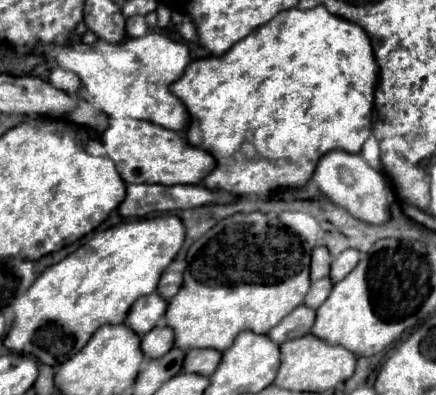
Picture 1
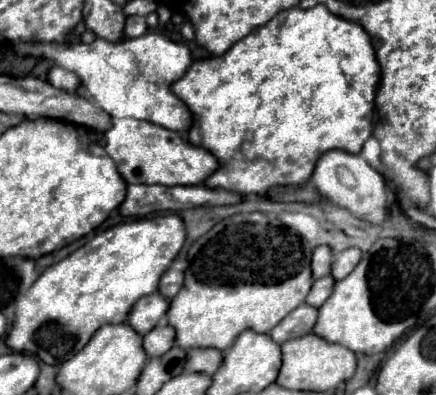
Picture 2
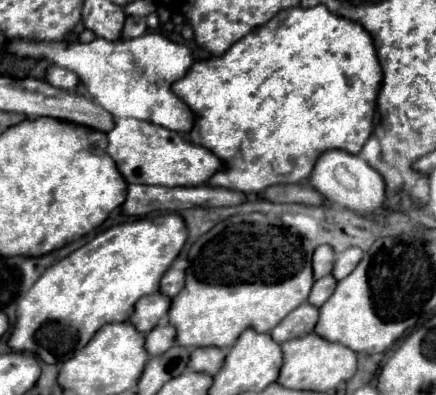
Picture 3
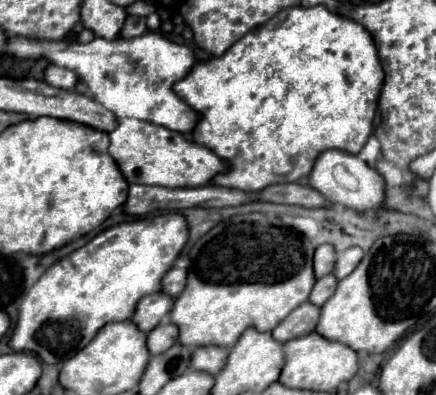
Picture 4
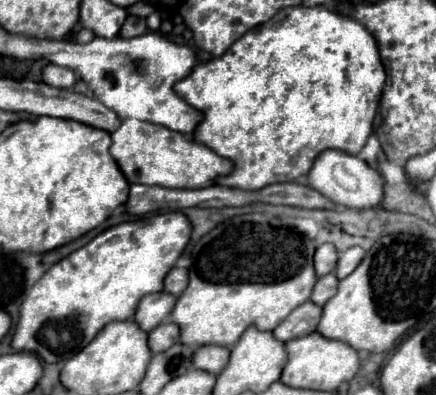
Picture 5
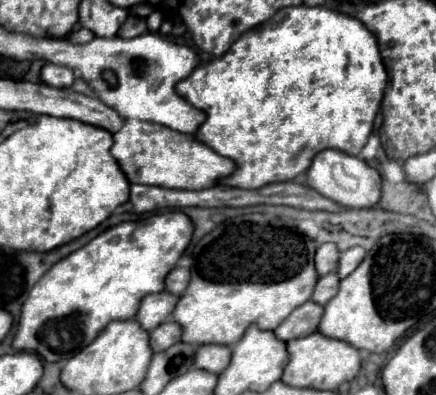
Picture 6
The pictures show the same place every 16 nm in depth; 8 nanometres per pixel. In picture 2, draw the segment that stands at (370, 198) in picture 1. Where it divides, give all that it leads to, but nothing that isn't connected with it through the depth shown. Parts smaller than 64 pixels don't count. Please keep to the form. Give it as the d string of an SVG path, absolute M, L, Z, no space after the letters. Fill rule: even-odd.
M328 150L324 152L318 162L316 168L310 176L310 182L318 186L320 194L324 198L328 198L334 204L340 204L342 208L348 208L350 212L354 212L358 218L370 220L370 222L382 222L386 218L388 212L388 188L386 188L386 180L380 172L376 172L366 160L362 160L356 154L348 154L344 150ZM320 174L320 176L314 176ZM324 184L324 186L322 186Z

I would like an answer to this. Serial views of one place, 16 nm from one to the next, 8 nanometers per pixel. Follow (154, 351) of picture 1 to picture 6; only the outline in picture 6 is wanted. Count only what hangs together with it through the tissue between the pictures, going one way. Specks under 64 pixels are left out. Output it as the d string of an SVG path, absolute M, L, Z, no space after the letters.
M168 320L168 322L160 324L156 330L152 330L150 344L152 344L154 352L162 352L164 348L170 348L172 344L180 342L180 338L182 338L182 326L174 320Z

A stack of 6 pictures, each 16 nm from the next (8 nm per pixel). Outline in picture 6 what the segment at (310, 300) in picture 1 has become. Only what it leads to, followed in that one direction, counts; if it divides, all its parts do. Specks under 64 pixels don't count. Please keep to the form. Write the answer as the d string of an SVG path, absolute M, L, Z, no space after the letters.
M330 272L330 274L322 276L322 278L318 280L318 284L316 284L316 290L314 290L314 294L312 294L312 300L324 306L332 296L336 296L338 286L340 286L340 278L338 278L336 272Z

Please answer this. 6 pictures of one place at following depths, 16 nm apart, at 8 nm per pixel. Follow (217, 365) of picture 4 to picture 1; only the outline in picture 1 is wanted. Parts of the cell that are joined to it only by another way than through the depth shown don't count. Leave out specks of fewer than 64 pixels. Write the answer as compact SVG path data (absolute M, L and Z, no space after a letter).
M190 350L184 362L184 370L186 372L196 372L196 374L204 374L204 376L212 376L212 372L216 372L216 368L220 366L220 350Z

